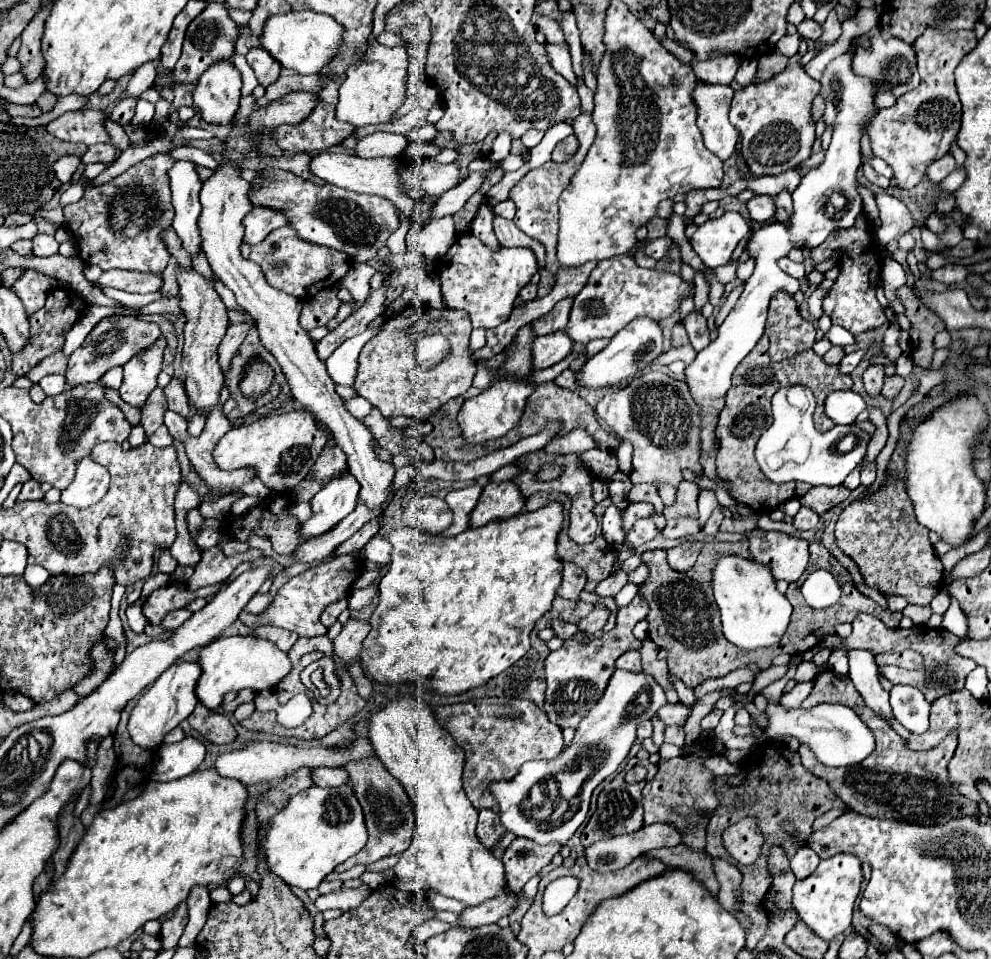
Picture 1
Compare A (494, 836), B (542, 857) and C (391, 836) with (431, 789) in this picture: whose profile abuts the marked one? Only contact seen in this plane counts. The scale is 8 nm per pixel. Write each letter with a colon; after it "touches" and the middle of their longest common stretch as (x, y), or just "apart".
A: touches (477, 834)
B: touches (503, 875)
C: touches (407, 795)

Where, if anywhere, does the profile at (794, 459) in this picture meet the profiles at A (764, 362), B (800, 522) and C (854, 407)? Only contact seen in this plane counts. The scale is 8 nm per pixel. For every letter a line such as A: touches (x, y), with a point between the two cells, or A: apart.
A: touches (768, 427)
B: apart
C: touches (844, 424)

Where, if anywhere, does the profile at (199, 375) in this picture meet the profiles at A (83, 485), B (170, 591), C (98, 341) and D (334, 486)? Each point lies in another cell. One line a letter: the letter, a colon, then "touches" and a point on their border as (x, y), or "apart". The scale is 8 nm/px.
A: apart
B: apart
C: apart
D: apart

